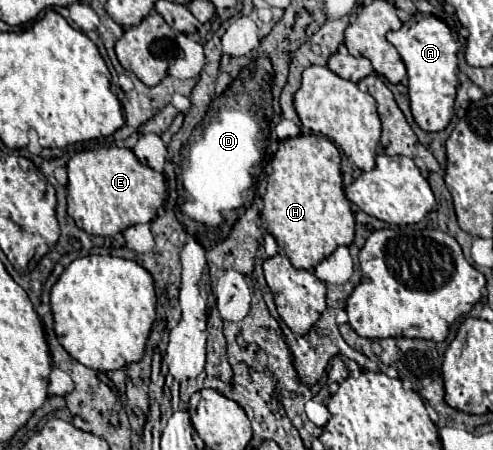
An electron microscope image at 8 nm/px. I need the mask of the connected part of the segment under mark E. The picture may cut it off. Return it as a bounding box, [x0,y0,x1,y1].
[68,147,166,235]

